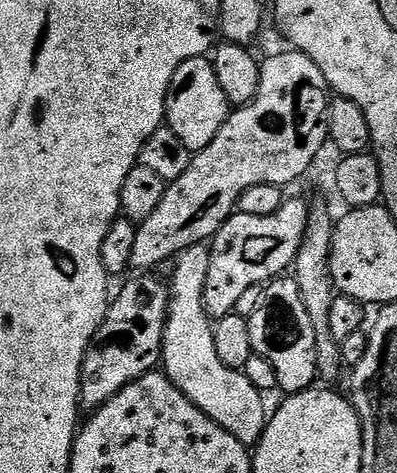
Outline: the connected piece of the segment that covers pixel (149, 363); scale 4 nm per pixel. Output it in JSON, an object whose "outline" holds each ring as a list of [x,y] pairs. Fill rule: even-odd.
{"outline":[[[133,276],[129,283],[122,288],[121,291],[116,291],[115,297],[109,303],[109,311],[107,316],[103,320],[103,324],[97,329],[97,336],[95,341],[89,345],[87,352],[85,353],[85,363],[81,369],[81,406],[86,409],[86,411],[92,412],[100,408],[107,400],[111,400],[111,396],[115,396],[123,388],[127,388],[127,384],[131,384],[135,380],[142,378],[144,374],[156,371],[158,369],[159,363],[162,361],[161,357],[161,345],[163,344],[163,336],[165,335],[165,321],[169,319],[169,295],[171,293],[170,287],[165,286],[160,282],[159,279],[153,278],[157,276]]]}

